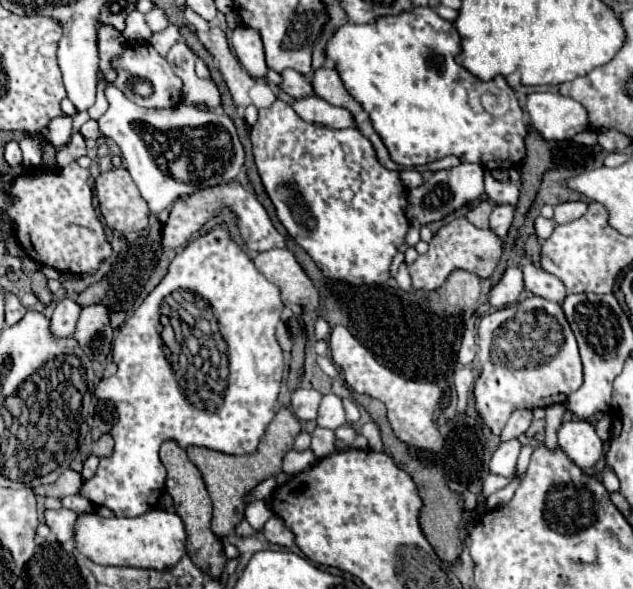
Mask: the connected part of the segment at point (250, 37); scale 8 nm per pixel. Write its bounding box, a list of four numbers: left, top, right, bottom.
[231,27,267,77]

